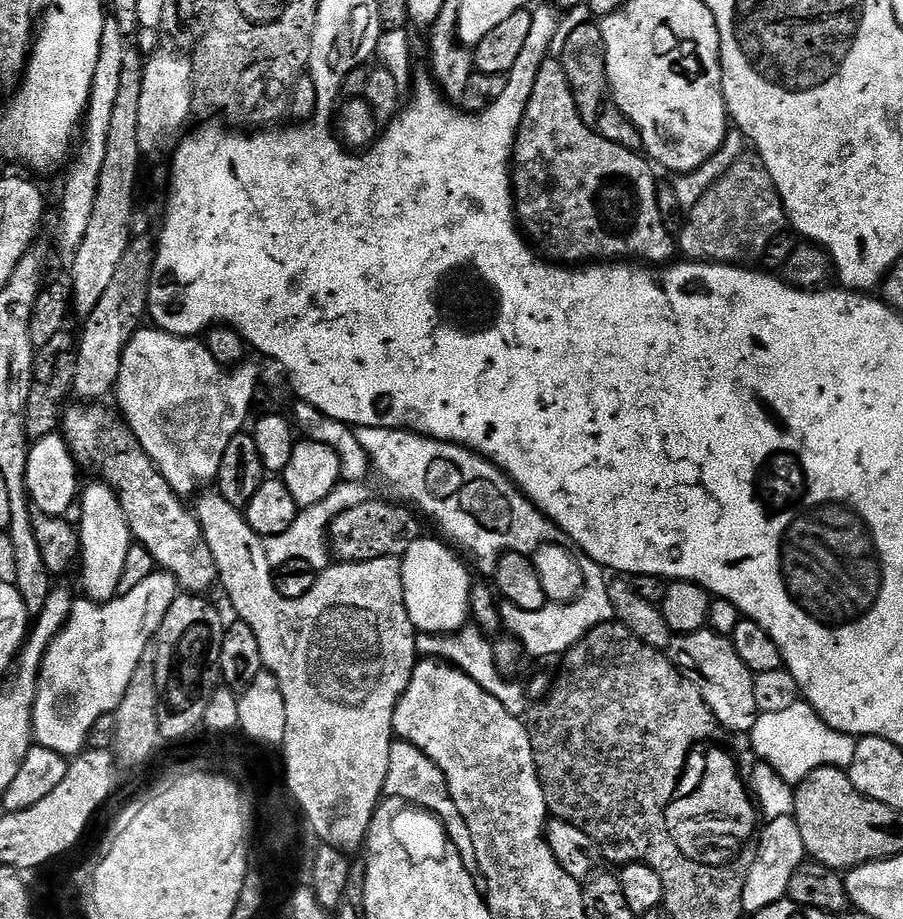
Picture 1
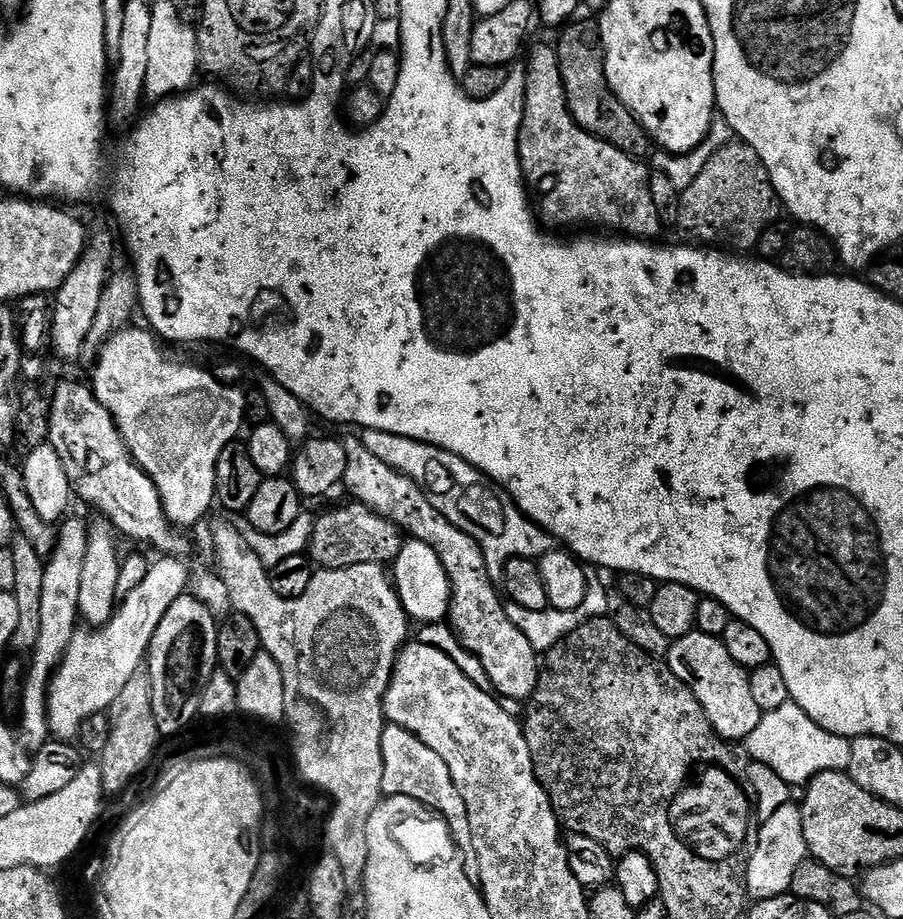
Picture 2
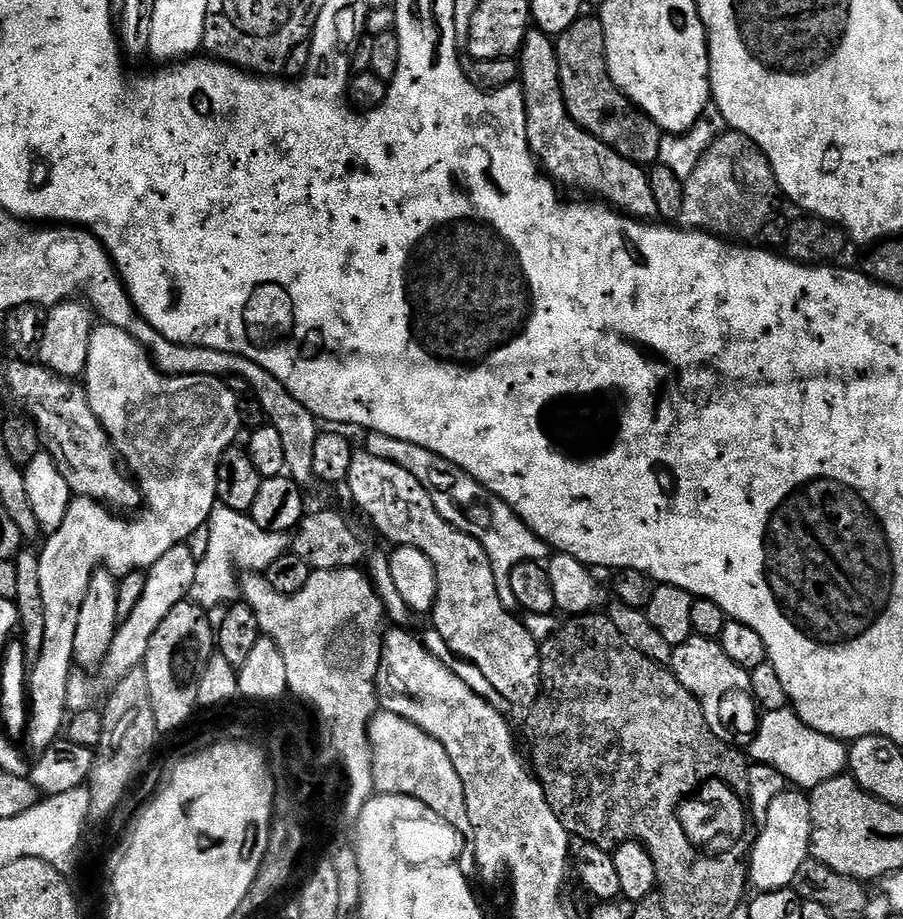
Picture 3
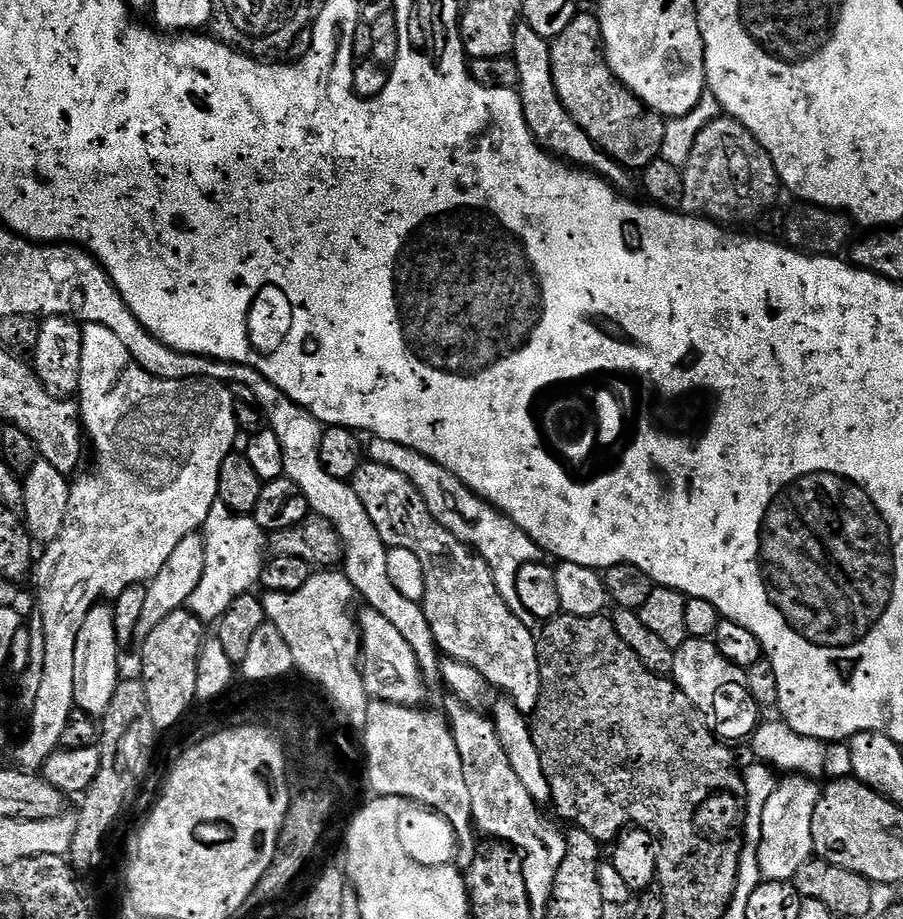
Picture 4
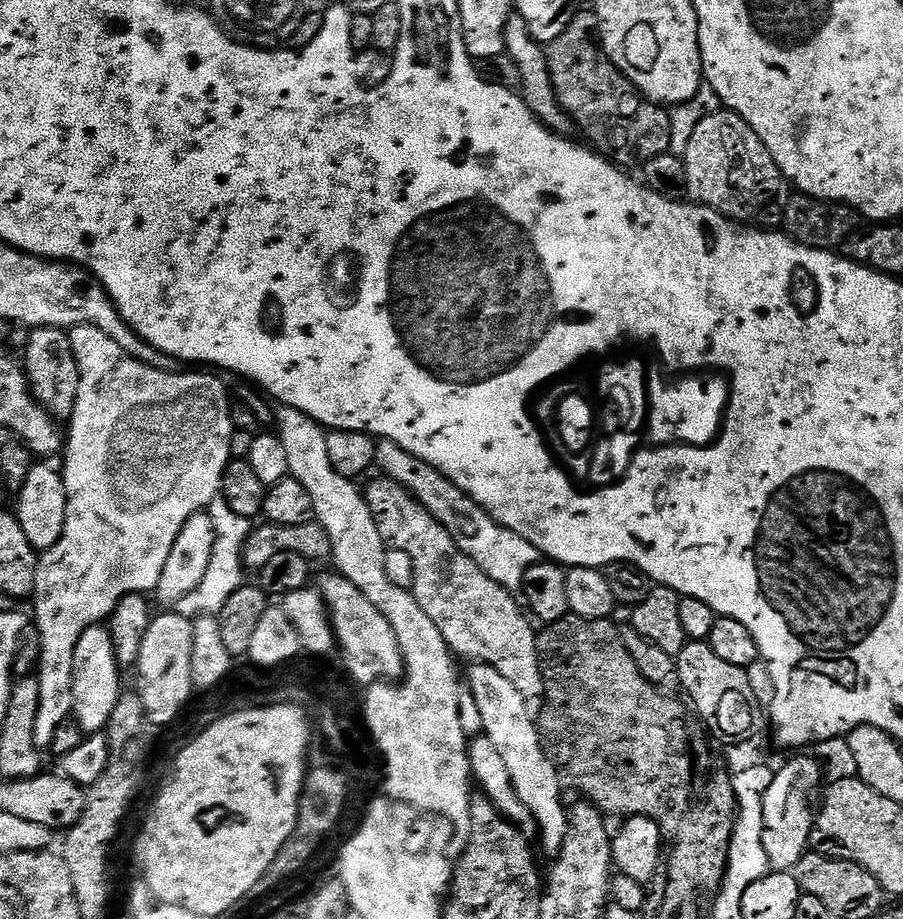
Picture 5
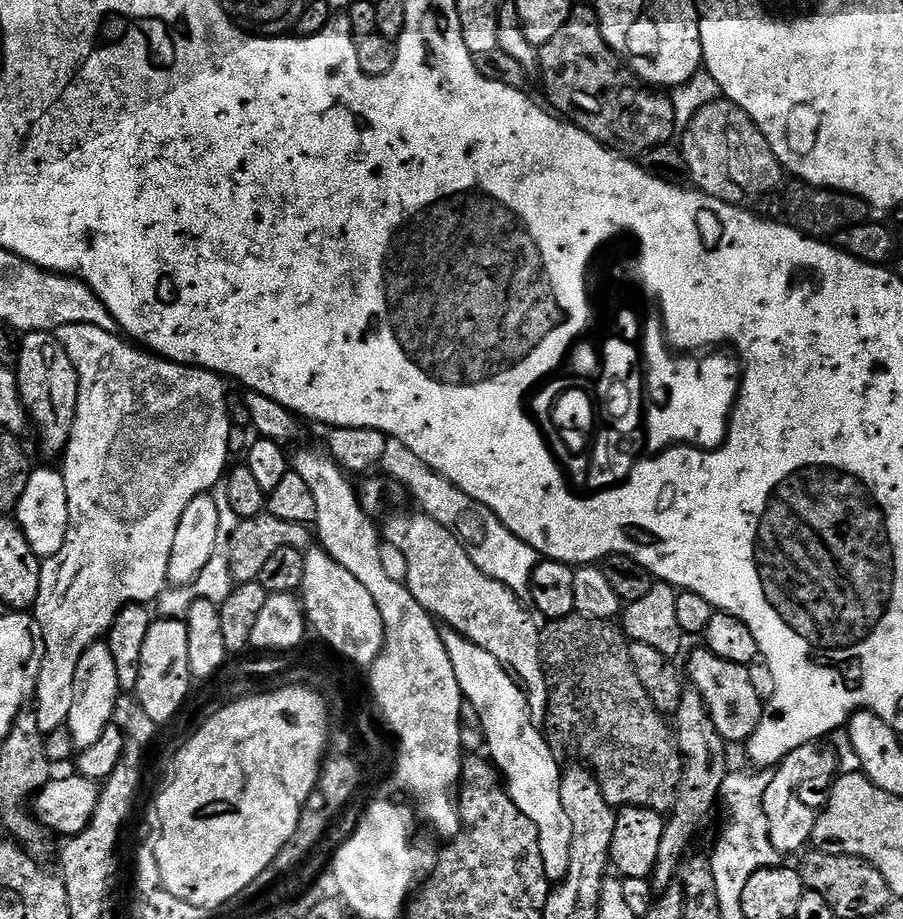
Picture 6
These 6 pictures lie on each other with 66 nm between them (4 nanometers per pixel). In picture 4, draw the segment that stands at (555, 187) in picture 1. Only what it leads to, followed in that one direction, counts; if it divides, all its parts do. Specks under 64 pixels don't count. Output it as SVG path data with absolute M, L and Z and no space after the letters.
M523 22L516 25L514 30L512 51L510 53L514 66L518 66L518 82L520 87L520 101L522 102L522 110L524 111L524 121L526 126L531 130L532 137L536 143L544 149L545 152L559 158L561 161L567 162L569 165L575 166L581 170L596 173L602 179L608 181L613 188L617 190L628 190L632 184L629 169L621 166L616 160L610 159L605 152L596 146L588 135L578 126L578 122L574 122L574 118L570 118L570 114L562 106L562 102L558 98L558 90L554 86L554 74L550 66L550 50L551 43L542 34L535 33L534 29Z

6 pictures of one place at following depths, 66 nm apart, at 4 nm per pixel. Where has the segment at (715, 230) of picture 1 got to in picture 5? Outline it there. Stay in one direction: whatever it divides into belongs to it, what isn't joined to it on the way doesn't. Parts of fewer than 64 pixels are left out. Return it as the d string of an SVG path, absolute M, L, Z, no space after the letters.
M731 110L702 119L694 128L682 159L688 179L687 199L721 212L730 220L744 222L747 216L755 217L780 192L782 177L770 150L766 150L762 138L754 134L749 124Z

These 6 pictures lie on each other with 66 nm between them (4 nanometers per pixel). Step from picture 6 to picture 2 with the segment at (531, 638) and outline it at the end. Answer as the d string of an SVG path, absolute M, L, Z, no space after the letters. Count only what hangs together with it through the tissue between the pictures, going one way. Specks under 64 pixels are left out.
M359 435L343 437L342 443L346 450L343 487L348 488L352 495L349 497L355 503L364 504L371 512L397 524L405 537L426 542L426 546L430 546L430 550L442 558L442 566L446 566L452 587L447 619L455 636L481 660L491 687L501 697L521 702L531 700L536 692L536 683L540 681L541 661L530 640L507 617L505 601L497 585L496 588L492 585L495 584L494 578L486 570L486 558L478 542L474 542L470 534L458 530L458 526L454 526L445 516L438 514L430 498L426 498L423 490L410 477L382 462L382 458L370 454Z

